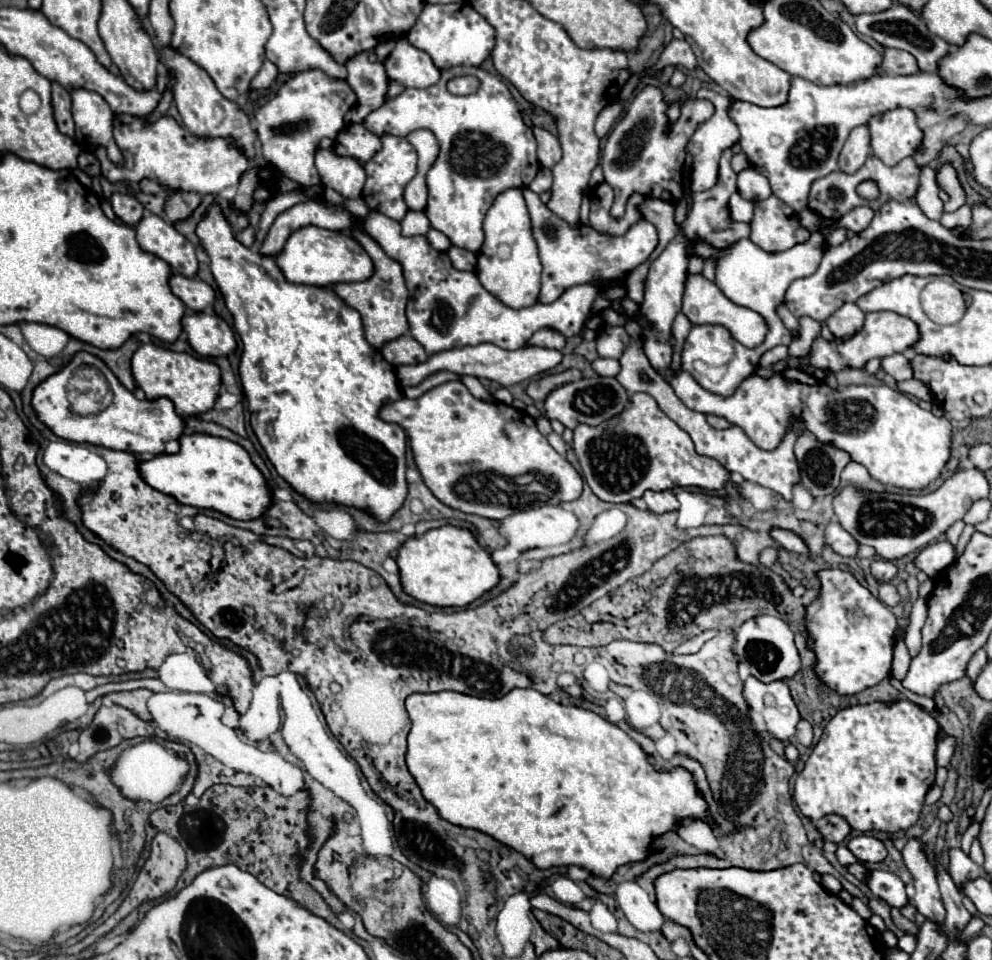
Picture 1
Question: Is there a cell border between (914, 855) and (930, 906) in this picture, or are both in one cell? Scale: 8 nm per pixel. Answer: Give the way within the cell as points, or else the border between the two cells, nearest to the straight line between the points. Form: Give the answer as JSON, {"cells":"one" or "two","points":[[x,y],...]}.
{"cells":"one","points":[[930,889],[928,903]]}

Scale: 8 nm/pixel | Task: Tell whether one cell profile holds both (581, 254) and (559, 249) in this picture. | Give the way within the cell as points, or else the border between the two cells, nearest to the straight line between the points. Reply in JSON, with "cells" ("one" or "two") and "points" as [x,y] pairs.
{"cells":"one","points":[[565,257]]}

